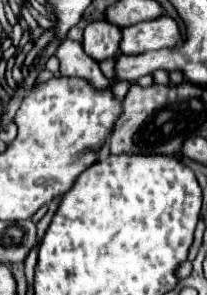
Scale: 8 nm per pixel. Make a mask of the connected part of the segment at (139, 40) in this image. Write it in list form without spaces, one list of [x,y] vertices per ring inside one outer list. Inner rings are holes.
[[[160,16],[156,20],[140,22],[122,30],[120,50],[124,54],[144,54],[150,50],[172,48],[180,42],[182,34],[178,24],[170,16]]]

